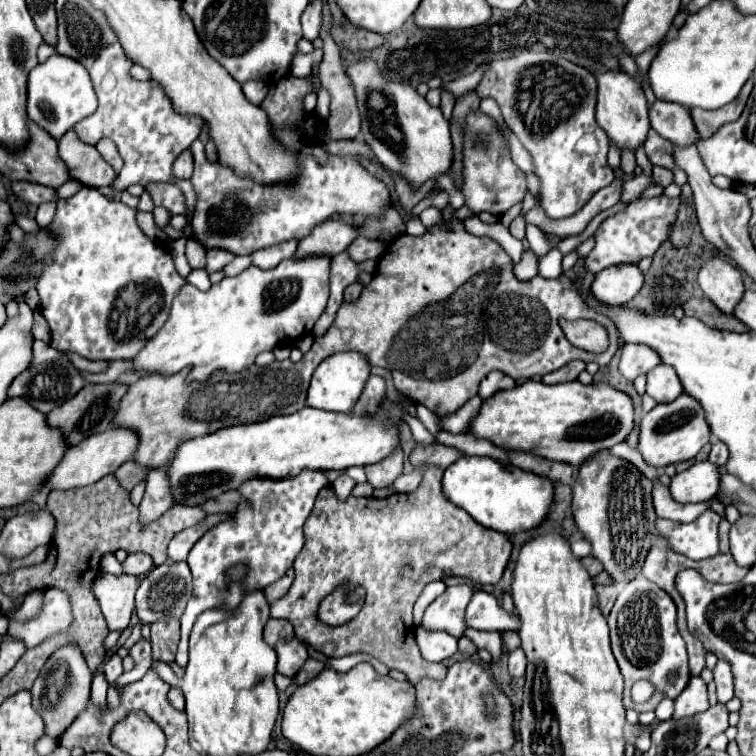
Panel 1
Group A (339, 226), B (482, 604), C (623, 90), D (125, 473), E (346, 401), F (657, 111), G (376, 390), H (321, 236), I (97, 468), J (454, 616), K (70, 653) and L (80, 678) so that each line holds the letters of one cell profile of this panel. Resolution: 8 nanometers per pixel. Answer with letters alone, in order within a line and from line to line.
A H
B
C
D
E
F
G
I
J
K L

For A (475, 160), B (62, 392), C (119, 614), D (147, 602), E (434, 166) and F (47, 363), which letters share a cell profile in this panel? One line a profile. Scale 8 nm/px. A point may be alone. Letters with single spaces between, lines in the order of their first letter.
A
B F
C
D
E

